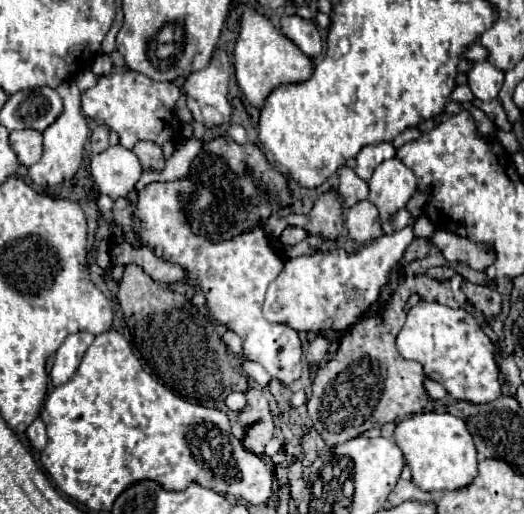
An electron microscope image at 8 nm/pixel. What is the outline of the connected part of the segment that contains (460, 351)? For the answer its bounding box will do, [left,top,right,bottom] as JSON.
[397,302,501,404]

